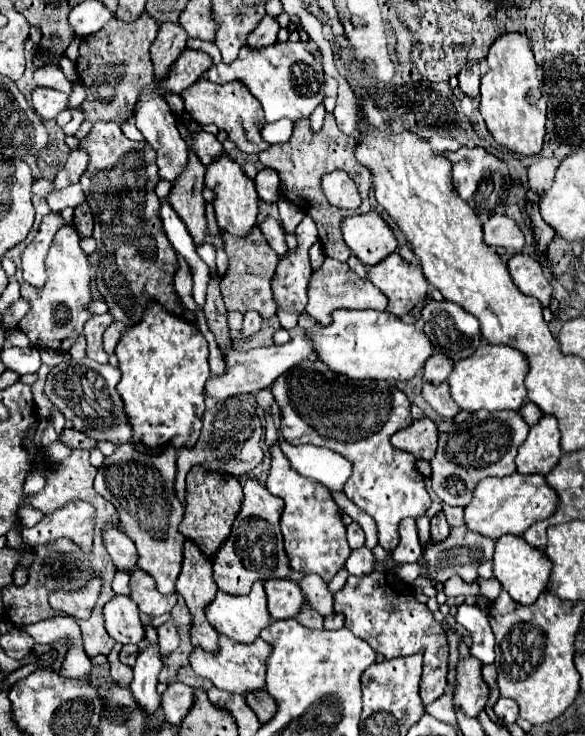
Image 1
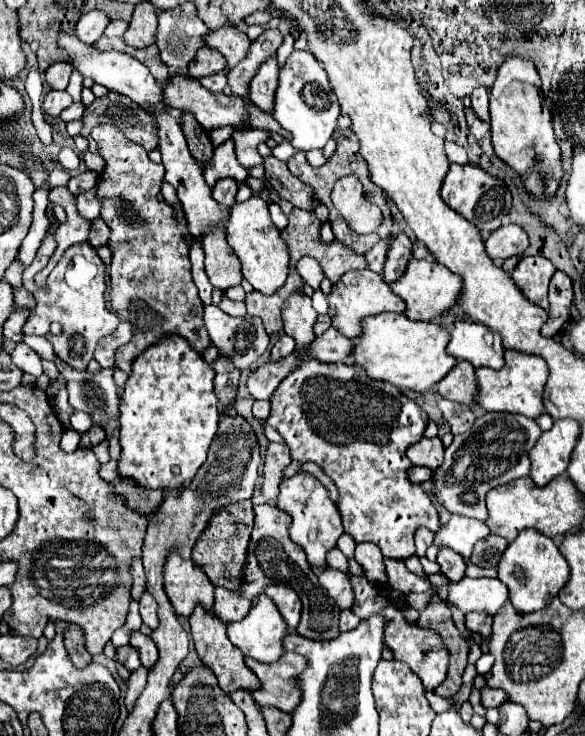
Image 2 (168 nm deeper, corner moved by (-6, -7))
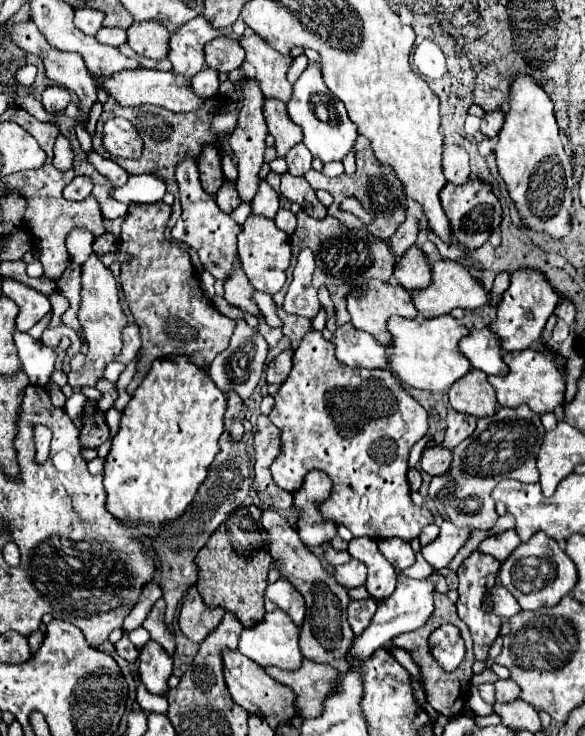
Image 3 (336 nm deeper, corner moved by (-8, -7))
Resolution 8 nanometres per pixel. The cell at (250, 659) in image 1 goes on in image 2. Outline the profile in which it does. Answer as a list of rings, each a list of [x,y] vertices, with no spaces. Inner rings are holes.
[[[286,651],[276,663],[260,663],[250,657],[244,661],[260,681],[258,689],[248,689],[256,705],[292,713],[300,701],[300,693],[296,691],[296,675],[304,669],[304,657]]]

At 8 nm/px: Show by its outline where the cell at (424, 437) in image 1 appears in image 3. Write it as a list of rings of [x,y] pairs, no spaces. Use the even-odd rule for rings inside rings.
[[[426,447],[422,453],[422,469],[430,477],[444,475],[452,463],[452,453],[444,447]]]

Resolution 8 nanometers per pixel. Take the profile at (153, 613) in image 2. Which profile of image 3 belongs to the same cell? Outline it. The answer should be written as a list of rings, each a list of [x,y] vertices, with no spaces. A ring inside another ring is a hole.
[[[158,599],[158,603],[152,607],[152,611],[142,627],[150,633],[152,641],[160,643],[168,655],[174,655],[176,643],[174,643],[172,631],[168,629],[168,625],[164,621],[164,611],[166,611],[166,603],[164,603],[164,599]]]

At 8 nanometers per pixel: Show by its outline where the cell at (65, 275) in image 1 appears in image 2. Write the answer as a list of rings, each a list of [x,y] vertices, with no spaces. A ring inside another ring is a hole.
[[[46,211],[46,217],[50,219],[50,229],[38,249],[38,255],[34,259],[34,263],[30,267],[24,269],[22,273],[22,283],[24,289],[30,291],[36,299],[36,313],[30,315],[30,319],[24,325],[24,335],[40,335],[44,339],[48,339],[56,351],[56,355],[66,363],[72,365],[76,369],[86,369],[88,361],[92,359],[92,353],[96,349],[96,343],[104,337],[110,335],[120,319],[116,317],[116,313],[112,313],[106,303],[104,303],[104,291],[106,291],[106,269],[104,263],[100,261],[100,257],[96,255],[96,249],[92,245],[84,243],[76,243],[72,247],[66,249],[66,253],[62,255],[60,263],[54,267],[54,271],[48,275],[48,293],[42,293],[36,285],[34,285],[34,275],[48,263],[50,255],[52,255],[52,223],[56,221],[54,213]],[[52,323],[60,323],[62,325],[62,333],[54,335],[50,331]]]

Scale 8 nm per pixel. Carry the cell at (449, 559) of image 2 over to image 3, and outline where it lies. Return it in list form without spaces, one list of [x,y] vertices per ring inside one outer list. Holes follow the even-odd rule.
[[[474,551],[458,567],[458,579],[460,579],[460,585],[458,585],[458,595],[460,597],[458,597],[458,603],[456,603],[458,617],[470,627],[470,633],[472,633],[472,639],[474,639],[474,655],[480,661],[488,659],[490,645],[496,641],[496,637],[500,633],[500,625],[502,625],[502,619],[498,615],[482,609],[488,591],[498,583],[498,571],[500,571],[500,561],[482,553],[482,551]]]

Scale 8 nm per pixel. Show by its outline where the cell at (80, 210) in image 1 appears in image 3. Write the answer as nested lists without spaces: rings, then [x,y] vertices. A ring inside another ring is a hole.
[[[104,233],[104,235],[96,237],[96,241],[94,241],[92,247],[94,247],[94,253],[96,253],[98,257],[102,257],[102,255],[106,255],[106,253],[118,251],[118,239],[116,239],[112,233]]]

